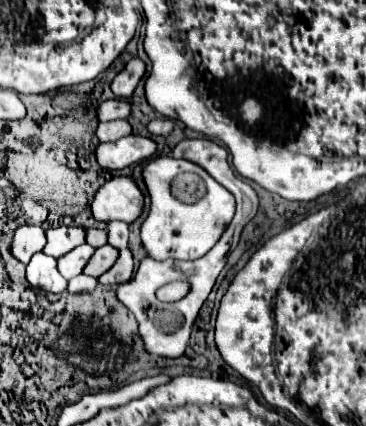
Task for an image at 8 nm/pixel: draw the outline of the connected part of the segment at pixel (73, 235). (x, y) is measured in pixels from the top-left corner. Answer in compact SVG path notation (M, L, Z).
M52 227L46 231L46 237L48 237L48 243L44 247L44 253L58 259L86 243L86 229L82 229L82 227Z

